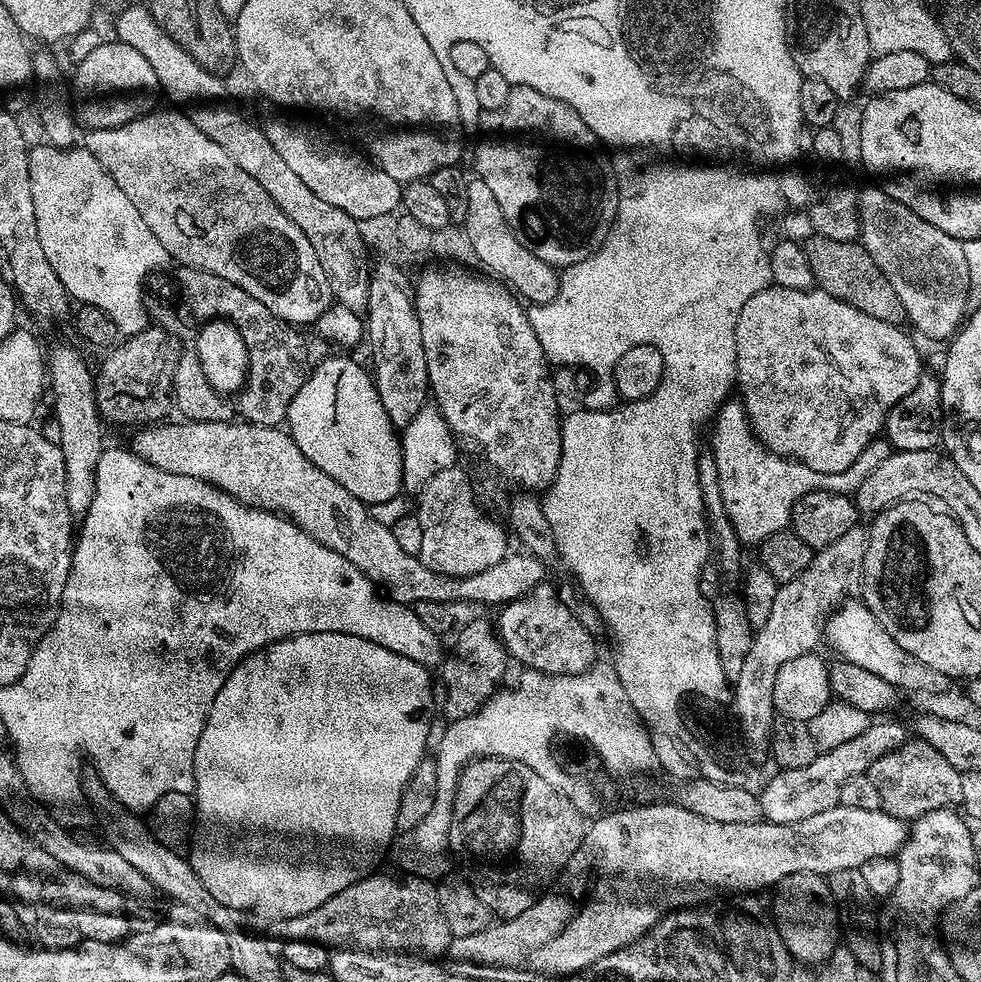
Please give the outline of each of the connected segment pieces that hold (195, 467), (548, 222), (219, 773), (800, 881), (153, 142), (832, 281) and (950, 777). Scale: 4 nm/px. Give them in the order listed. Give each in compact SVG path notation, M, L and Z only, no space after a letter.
M239 418L235 420L184 420L180 424L168 424L169 422L157 422L151 426L144 426L139 429L140 432L133 438L130 443L131 451L148 464L153 464L155 468L166 470L170 474L182 474L190 478L198 478L207 484L213 484L216 488L221 488L228 496L232 496L241 504L247 504L250 508L263 508L266 512L274 512L284 517L286 520L291 520L292 523L299 526L306 534L310 534L310 538L314 538L318 542L322 542L322 546L326 546L330 550L334 550L334 554L338 554L342 558L346 558L350 562L354 562L354 566L358 566L358 570L362 570L362 574L370 577L373 584L379 586L392 599L400 604L414 606L418 602L442 602L443 604L455 605L456 600L473 600L476 604L496 604L495 606L503 606L509 604L512 599L517 600L522 598L528 592L534 590L537 586L545 583L546 566L538 558L527 554L509 554L504 559L499 560L494 566L486 566L486 570L478 570L476 574L469 576L443 576L441 572L430 570L430 566L426 566L420 561L419 556L414 554L406 554L406 550L402 550L402 546L398 546L398 542L394 538L391 528L387 528L377 519L371 517L369 505L362 503L358 498L354 498L354 494L350 494L350 490L346 490L346 486L341 486L339 482L334 482L334 478L330 478L330 474L326 474L323 470L318 470L318 466L314 466L314 462L310 462L310 458L306 458L306 454L302 454L302 450L298 450L298 446L294 442L294 438L283 427L277 426L262 426L261 424L249 424Z
M518 84L498 110L483 113L478 136L481 140L476 148L475 175L490 186L490 194L494 194L502 209L502 218L506 218L514 238L518 238L526 250L557 270L582 262L598 251L612 229L620 187L616 185L611 159L575 110L558 98L550 98L550 94Z
M311 632L310 634L298 634L285 640L276 640L273 644L267 644L257 652L251 652L233 672L228 673L226 682L222 682L222 690L218 690L218 698L210 706L210 714L206 718L206 726L202 726L202 738L198 738L198 750L194 750L194 835L190 841L190 863L194 874L218 898L218 902L230 906L234 911L247 914L253 912L261 916L265 922L273 920L285 920L286 918L298 918L298 914L310 914L310 910L322 906L334 894L342 894L346 886L354 886L354 882L363 880L365 876L373 875L377 871L376 863L384 856L384 851L392 844L392 835L397 835L396 819L398 818L398 802L402 802L402 790L406 782L410 782L410 774L418 766L420 760L425 759L428 748L428 731L432 728L432 676L425 665L414 662L414 658L408 658L402 654L396 654L394 650L388 650L386 646L378 646L378 642L370 642L366 638L358 638L354 634L338 634L337 632Z
M809 872L790 874L778 885L774 895L774 919L788 955L804 966L823 964L838 946L838 909L827 879Z
M153 110L147 116L140 116L137 120L131 120L122 126L88 128L85 131L82 146L86 150L90 150L90 154L94 154L94 158L98 158L98 162L102 162L102 166L110 174L110 178L114 178L114 182L118 182L118 186L122 186L122 194L126 194L126 198L130 198L130 202L134 202L138 214L142 214L146 226L150 226L154 238L158 238L158 242L162 242L162 246L173 261L177 260L185 269L209 272L218 278L226 278L226 282L234 282L234 286L246 290L246 294L250 294L250 298L258 298L258 302L262 302L262 306L266 306L266 310L270 310L270 314L274 314L279 320L285 320L287 324L293 326L315 325L317 318L327 308L332 307L334 297L330 290L330 282L326 278L326 270L322 270L322 262L318 262L318 254L314 254L314 246L310 246L306 234L302 234L302 230L298 230L298 226L294 226L294 222L290 222L290 218L286 218L286 214L282 214L282 210L278 210L274 198L270 198L270 194L266 194L266 190L262 190L262 186L258 186L258 182L254 182L254 178L250 178L250 174L246 174L246 170L242 170L242 166L236 165L230 158L230 154L226 154L226 150L222 150L222 146L218 146L218 142L210 142L210 138L206 138L206 134L202 134L202 130L198 130L198 126L194 126L194 122L190 122L188 116L179 110L160 111Z
M815 234L809 235L804 249L806 258L810 258L810 270L815 287L819 291L838 298L838 302L846 302L846 306L854 306L854 310L862 310L862 314L870 314L870 318L878 318L878 322L890 322L897 326L905 323L902 298L894 286L878 270L878 262L870 258L863 244L856 240L850 242L834 242L834 238L826 238Z
M908 738L892 752L878 758L870 769L871 778L878 786L880 807L899 820L911 822L930 810L959 805L962 801L964 776L934 746L919 738Z

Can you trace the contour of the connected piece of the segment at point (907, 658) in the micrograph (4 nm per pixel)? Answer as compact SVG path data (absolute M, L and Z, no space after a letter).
M849 598L828 618L826 625L826 640L832 643L832 648L839 659L854 662L854 666L862 666L878 674L878 678L886 678L901 693L904 692L948 692L954 684L953 677L938 674L930 670L914 654L908 654L886 634L882 622L874 618L874 614L860 598Z

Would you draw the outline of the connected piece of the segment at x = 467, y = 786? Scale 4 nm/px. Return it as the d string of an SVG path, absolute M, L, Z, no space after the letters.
M481 756L479 760L471 760L460 775L452 807L448 847L455 863L457 860L468 871L468 883L474 894L486 902L493 917L509 920L522 914L522 910L531 908L537 896L560 875L570 862L574 850L578 850L585 827L585 813L576 809L565 792L530 770L530 766L520 760Z

